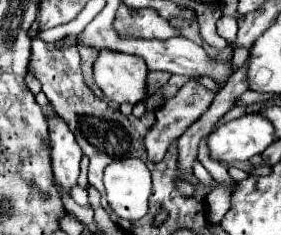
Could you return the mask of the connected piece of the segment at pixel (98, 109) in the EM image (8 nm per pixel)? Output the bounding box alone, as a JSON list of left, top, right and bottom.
[27,37,155,193]

